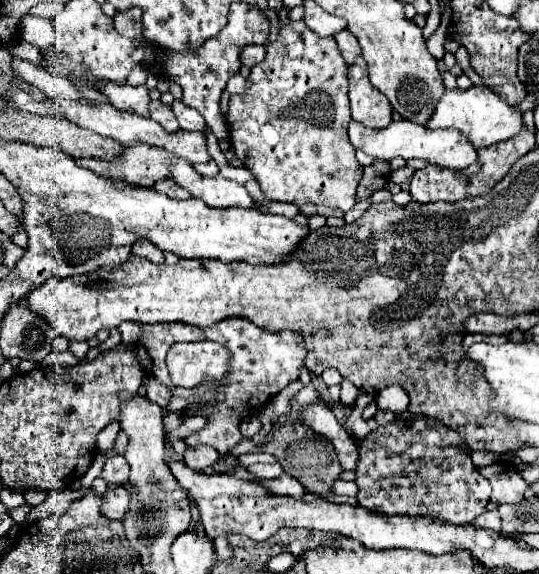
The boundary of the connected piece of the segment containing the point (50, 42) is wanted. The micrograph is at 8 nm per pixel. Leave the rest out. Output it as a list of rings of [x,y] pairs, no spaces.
[[[26,16],[20,24],[20,34],[26,42],[38,46],[42,52],[52,50],[56,36],[54,36],[54,26],[52,20],[48,18],[36,18],[36,16]]]

